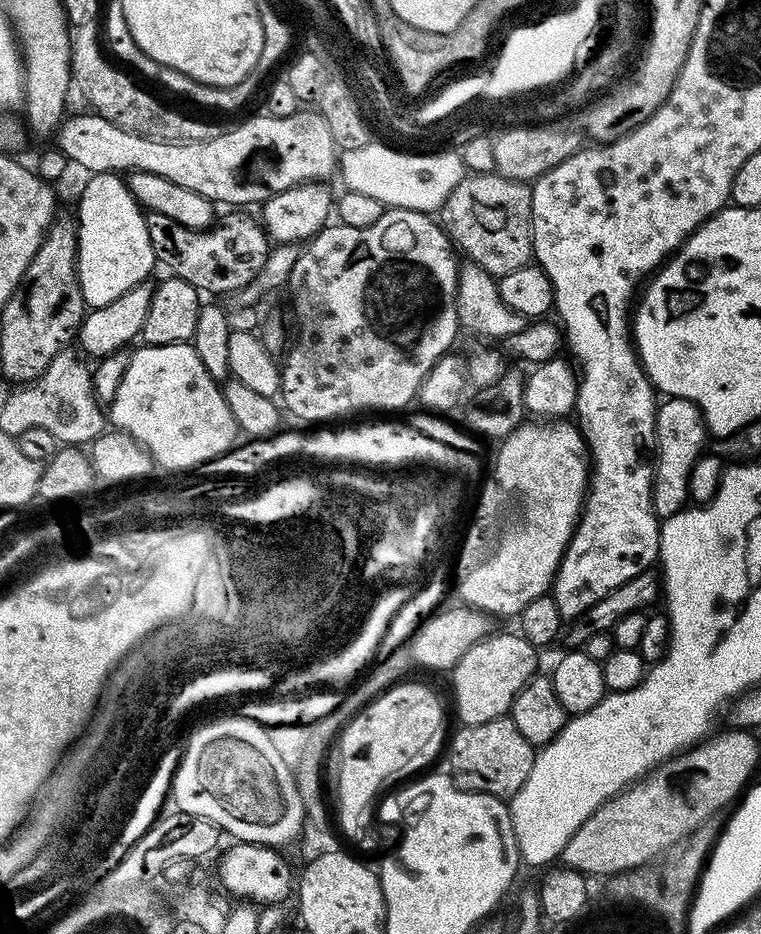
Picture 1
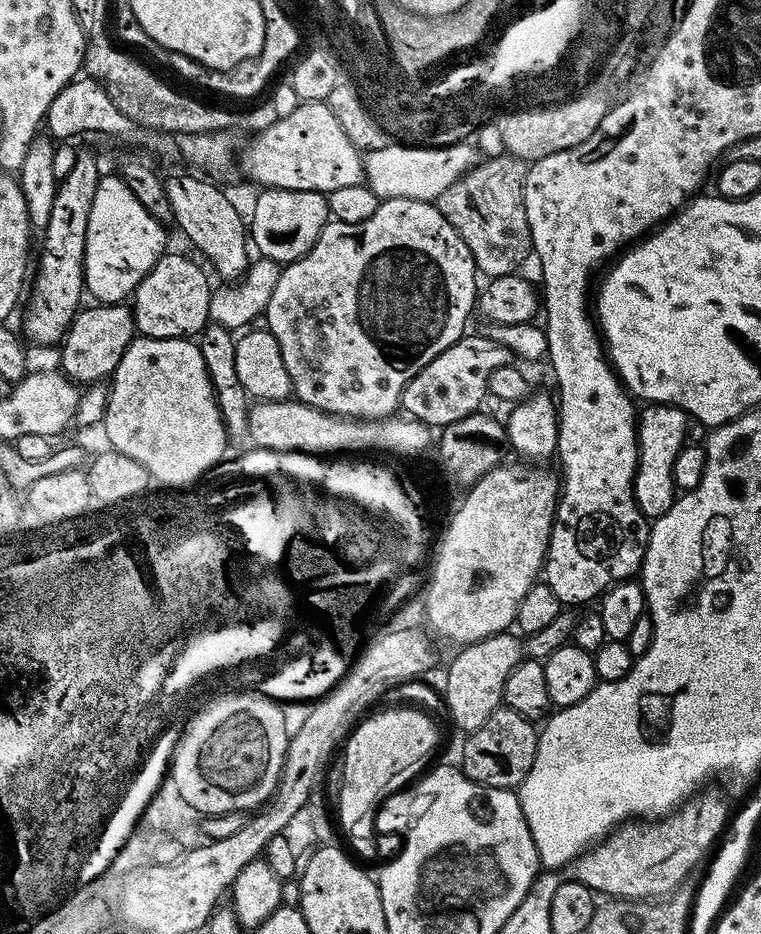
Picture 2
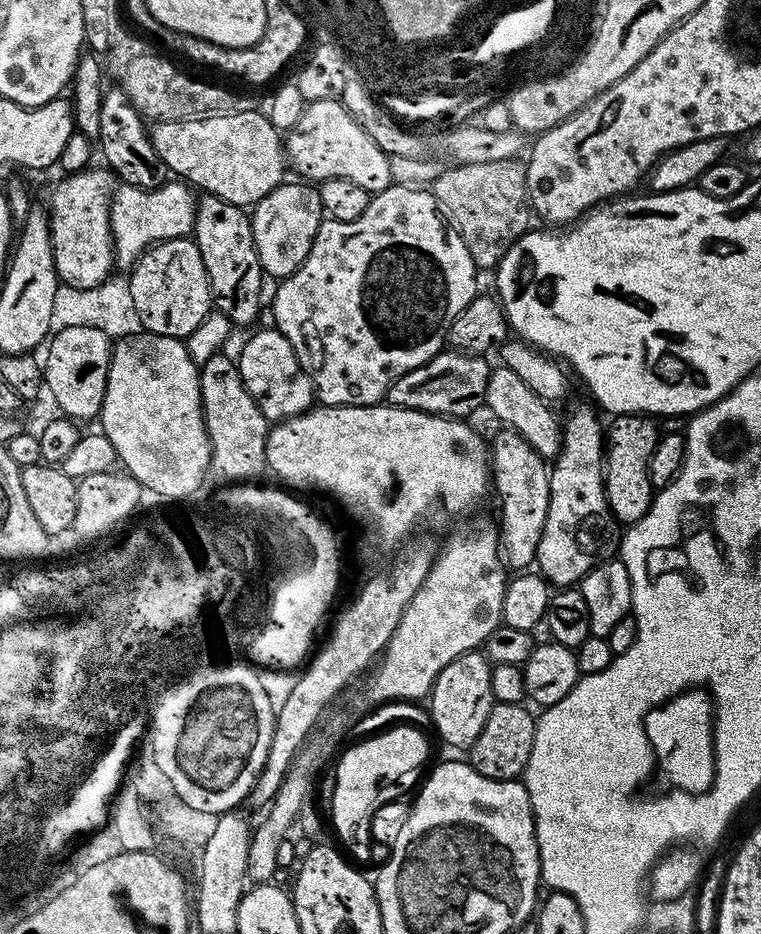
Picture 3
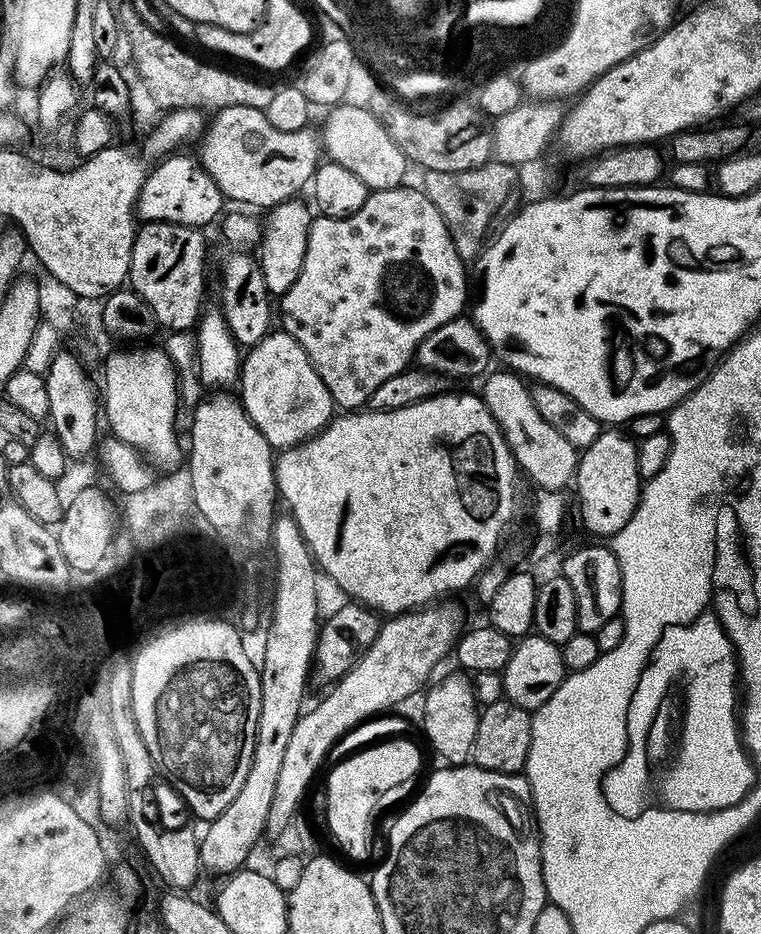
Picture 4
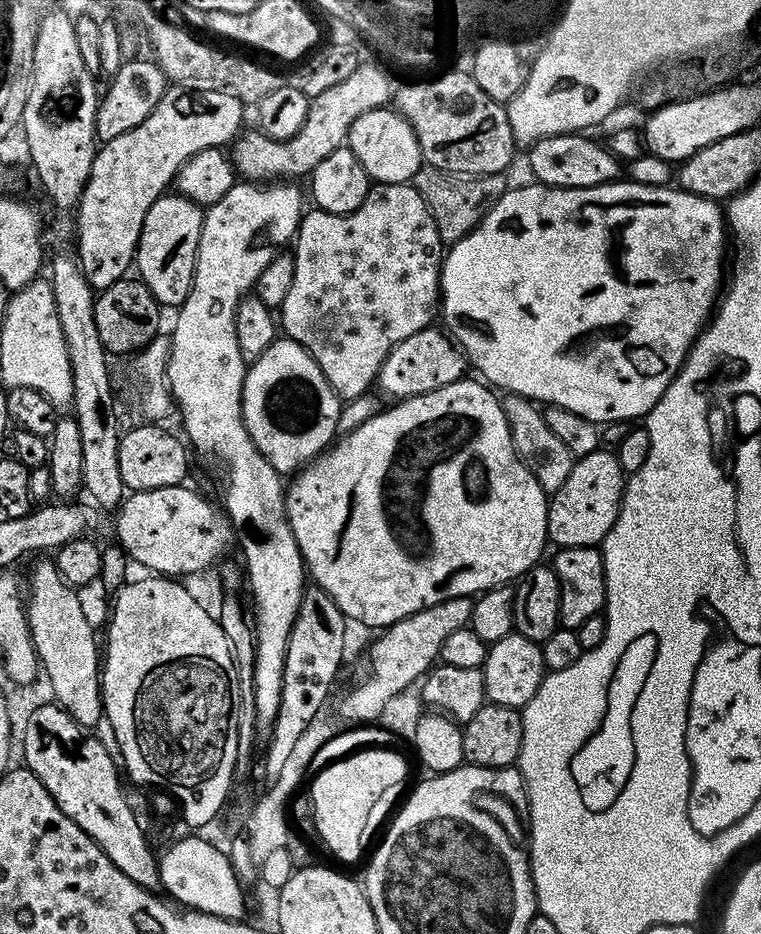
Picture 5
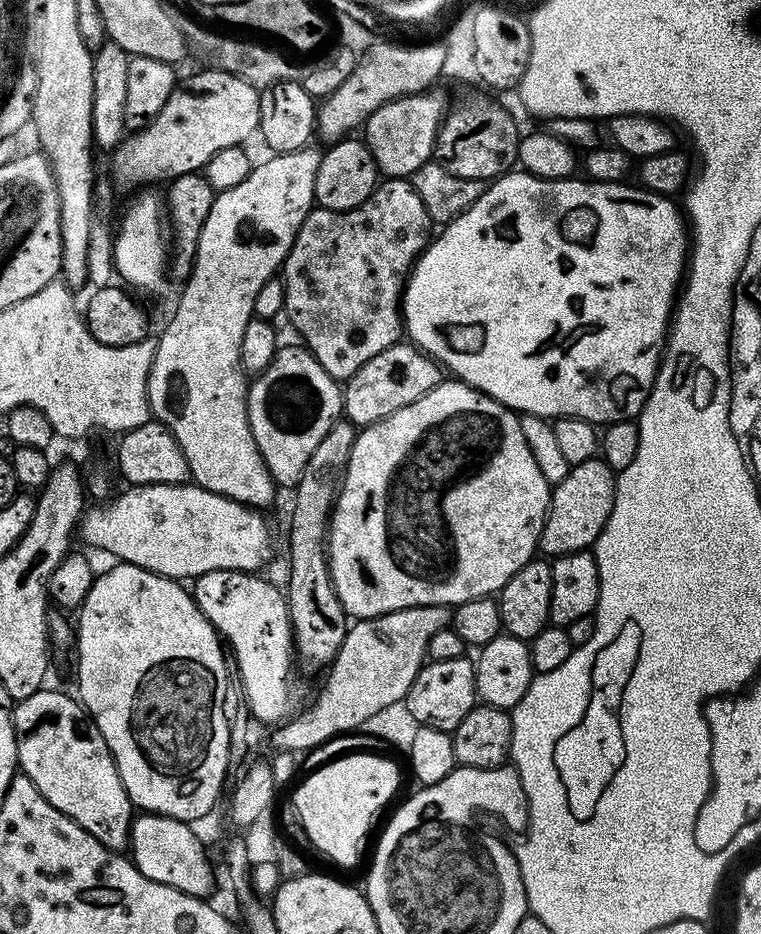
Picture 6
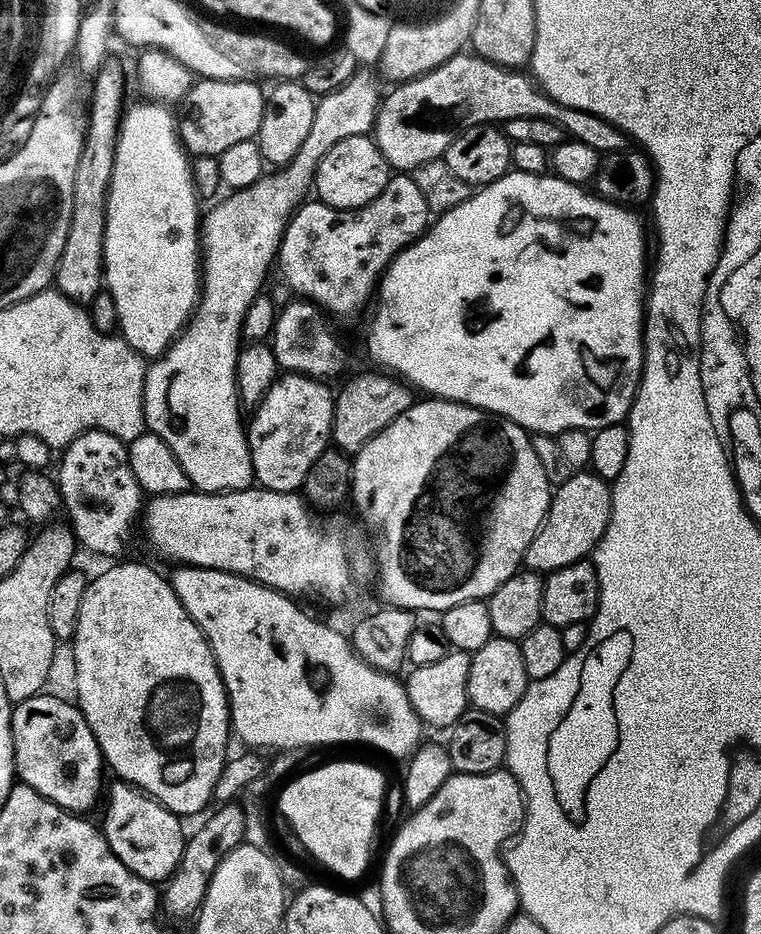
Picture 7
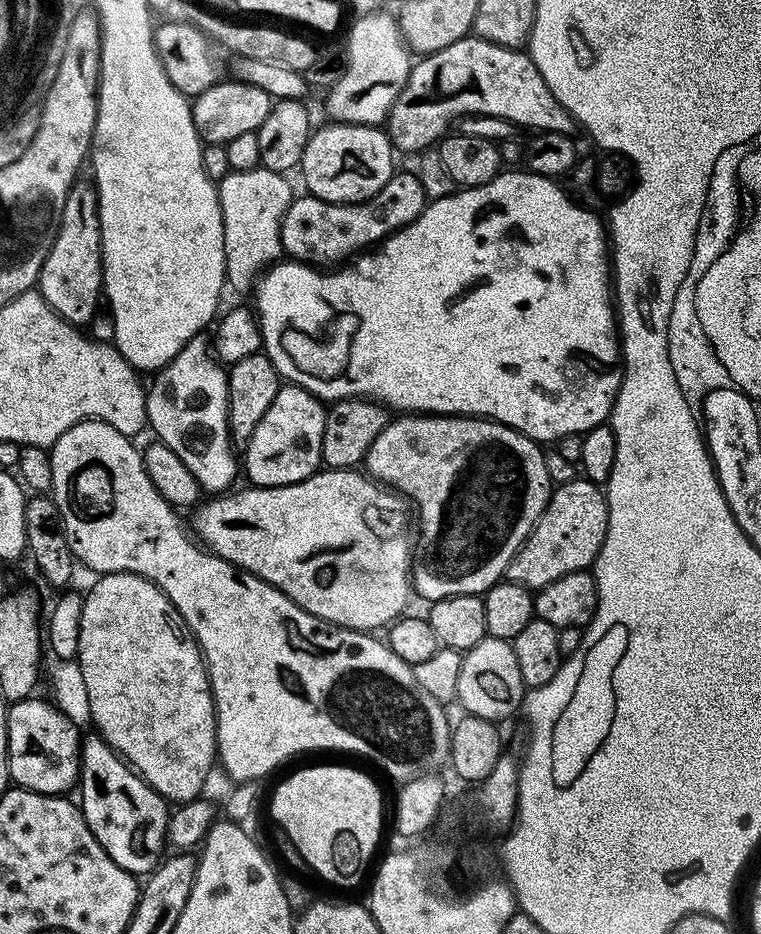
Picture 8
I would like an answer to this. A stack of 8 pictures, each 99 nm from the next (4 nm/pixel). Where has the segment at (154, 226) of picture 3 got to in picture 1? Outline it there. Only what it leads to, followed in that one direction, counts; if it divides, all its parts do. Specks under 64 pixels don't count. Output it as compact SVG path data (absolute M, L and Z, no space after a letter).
M93 172L87 179L80 192L76 226L76 273L85 305L94 309L110 306L126 290L145 283L158 263L144 221L145 209L132 197L127 179L115 172Z

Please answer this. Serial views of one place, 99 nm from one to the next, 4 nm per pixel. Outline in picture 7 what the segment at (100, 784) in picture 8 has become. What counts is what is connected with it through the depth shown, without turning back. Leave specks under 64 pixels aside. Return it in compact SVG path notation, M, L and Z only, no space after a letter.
M115 782L107 785L102 831L110 850L134 875L149 882L167 881L182 858L186 832L180 829L181 817L161 806L139 788Z

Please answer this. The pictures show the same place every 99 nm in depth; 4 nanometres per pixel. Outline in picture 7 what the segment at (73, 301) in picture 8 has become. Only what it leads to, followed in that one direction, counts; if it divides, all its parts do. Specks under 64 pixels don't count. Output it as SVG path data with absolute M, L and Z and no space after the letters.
M108 58L101 68L93 74L91 91L86 99L86 135L82 154L78 158L78 166L74 170L74 202L70 214L70 230L66 234L66 246L62 246L62 254L58 258L54 277L55 291L68 296L77 302L91 302L101 291L104 279L104 223L108 209L108 183L114 170L114 154L120 133L120 122L124 119L124 68L118 61Z

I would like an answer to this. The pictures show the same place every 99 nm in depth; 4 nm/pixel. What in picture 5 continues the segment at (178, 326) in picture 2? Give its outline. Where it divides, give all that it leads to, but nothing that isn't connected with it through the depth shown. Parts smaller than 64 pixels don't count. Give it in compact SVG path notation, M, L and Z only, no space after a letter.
M179 194L160 196L154 206L146 210L142 234L136 247L134 268L135 271L140 271L138 279L149 288L153 298L165 309L179 309L190 294L204 214L205 209L201 205L194 203L190 197Z

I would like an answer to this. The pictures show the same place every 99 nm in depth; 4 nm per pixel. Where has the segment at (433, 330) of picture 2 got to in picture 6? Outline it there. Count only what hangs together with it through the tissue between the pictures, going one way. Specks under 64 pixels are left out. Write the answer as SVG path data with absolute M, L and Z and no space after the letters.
M384 178L377 183L375 190L357 208L351 208L345 212L330 210L319 206L313 207L308 213L307 218L302 222L298 234L294 238L294 246L290 250L288 257L284 259L282 265L282 279L284 282L284 310L283 315L288 316L290 323L296 327L296 332L301 336L303 347L311 352L313 358L330 374L337 382L347 382L374 354L382 354L390 346L394 346L402 336L402 297L404 286L408 282L408 277L412 275L412 269L420 256L423 255L425 248L430 243L430 221L426 214L426 206L422 206L422 198L414 190L414 186L404 178Z

